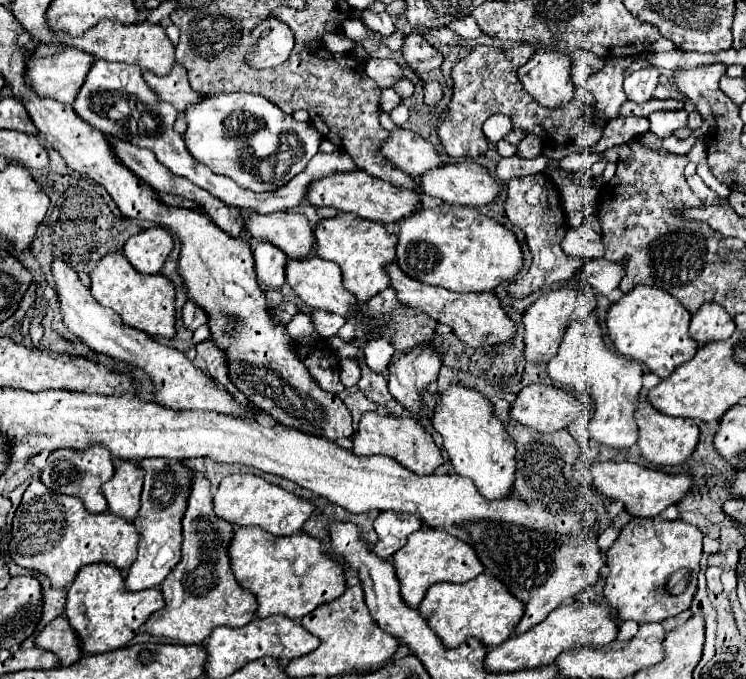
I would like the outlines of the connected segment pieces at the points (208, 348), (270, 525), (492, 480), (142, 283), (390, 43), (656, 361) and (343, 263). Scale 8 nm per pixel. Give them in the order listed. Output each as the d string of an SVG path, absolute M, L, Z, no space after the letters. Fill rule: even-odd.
M210 340L196 344L196 352L198 352L198 356L206 362L208 374L210 374L216 382L220 382L228 392L232 392L232 394L236 396L238 390L236 390L234 384L228 380L228 368L226 368L226 356L224 356L224 352L220 352L218 348L214 348L214 344L212 344Z
M230 474L226 476L214 494L214 512L218 518L234 526L258 526L274 536L290 536L302 528L314 506L280 486L268 484L264 478L254 474Z
M450 386L440 396L440 400L442 408L432 414L430 422L434 430L444 438L442 446L448 458L452 460L456 474L470 478L476 484L478 492L488 500L510 498L516 472L516 460L514 460L516 448L514 440L510 440L510 434L492 414L490 402L476 390L462 386Z
M118 252L102 256L90 272L90 292L106 308L112 308L126 326L146 332L154 338L172 338L176 312L174 312L174 284L160 274L140 274Z
M396 30L394 34L390 34L390 36L386 36L386 38L382 38L382 42L392 50L392 52L398 52L400 48L402 48L402 40L406 38L406 34L402 34L400 30Z
M638 284L630 292L622 294L606 314L606 328L616 350L626 358L644 364L660 378L670 376L676 366L694 358L696 342L688 338L688 322L690 314L682 304L678 304L678 300L674 300L674 296L646 284Z
M338 214L336 218L318 222L318 226L314 228L314 240L316 242L312 254L324 260L332 260L340 266L344 288L352 292L360 304L390 286L390 278L384 272L384 264L396 258L396 236L388 234L382 224L356 218L354 214Z

